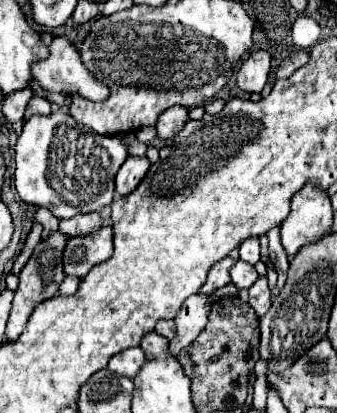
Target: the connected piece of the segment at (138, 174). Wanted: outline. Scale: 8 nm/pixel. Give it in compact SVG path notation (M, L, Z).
M127 157L127 161L121 165L117 177L115 177L115 185L117 185L117 193L119 195L129 195L137 189L137 185L141 183L141 179L145 177L145 173L149 171L151 163L147 157Z

